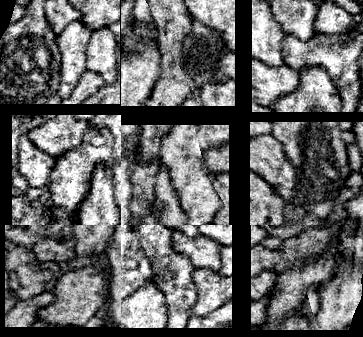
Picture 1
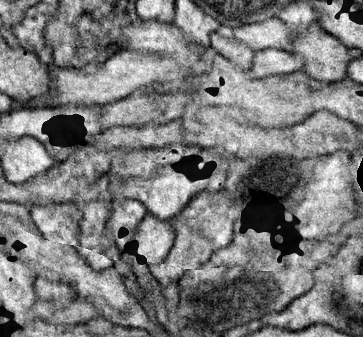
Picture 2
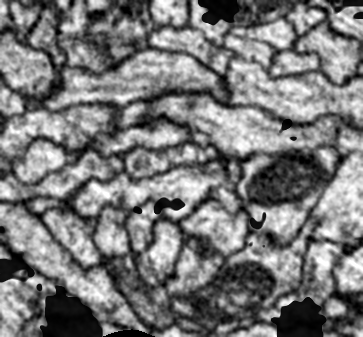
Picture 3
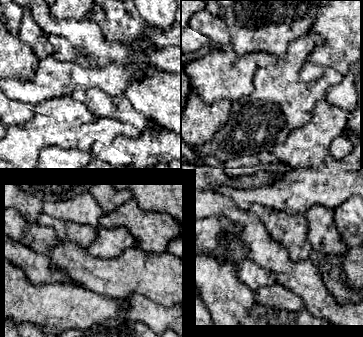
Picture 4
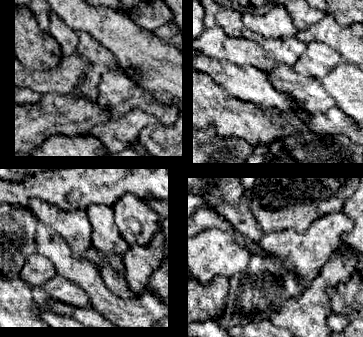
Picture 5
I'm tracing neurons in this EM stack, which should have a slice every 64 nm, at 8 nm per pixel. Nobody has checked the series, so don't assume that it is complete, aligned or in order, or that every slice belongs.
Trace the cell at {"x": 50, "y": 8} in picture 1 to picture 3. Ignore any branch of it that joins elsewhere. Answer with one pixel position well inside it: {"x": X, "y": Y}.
{"x": 304, "y": 19}

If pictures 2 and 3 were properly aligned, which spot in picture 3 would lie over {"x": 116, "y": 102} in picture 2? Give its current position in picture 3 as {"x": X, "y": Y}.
{"x": 129, "y": 103}

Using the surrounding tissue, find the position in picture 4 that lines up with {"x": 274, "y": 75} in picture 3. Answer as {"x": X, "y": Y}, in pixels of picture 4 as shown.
{"x": 85, "y": 253}

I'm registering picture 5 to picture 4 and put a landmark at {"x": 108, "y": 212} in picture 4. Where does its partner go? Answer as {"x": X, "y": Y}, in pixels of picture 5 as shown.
{"x": 308, "y": 28}

